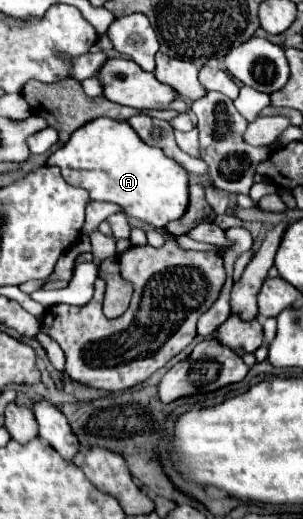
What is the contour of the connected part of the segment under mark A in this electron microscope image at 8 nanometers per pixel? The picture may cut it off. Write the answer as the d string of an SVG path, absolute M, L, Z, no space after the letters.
M94 119L74 131L68 143L48 157L46 165L58 167L68 185L86 189L94 201L116 203L126 215L154 227L166 227L188 209L188 171L140 141L126 123L114 119Z

